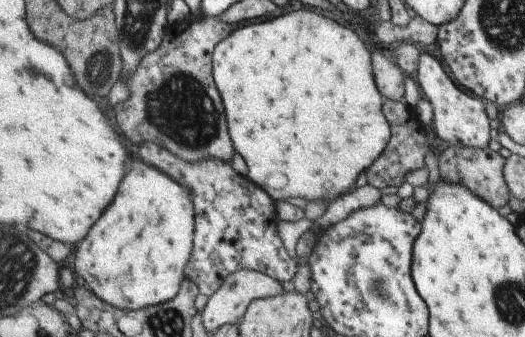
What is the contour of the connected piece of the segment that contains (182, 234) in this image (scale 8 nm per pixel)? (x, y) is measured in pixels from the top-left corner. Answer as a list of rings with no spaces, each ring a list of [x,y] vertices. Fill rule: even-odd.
[[[140,159],[128,171],[120,199],[108,207],[92,235],[77,245],[75,269],[86,285],[117,309],[137,311],[179,295],[194,254],[195,208],[191,194],[162,171]]]

